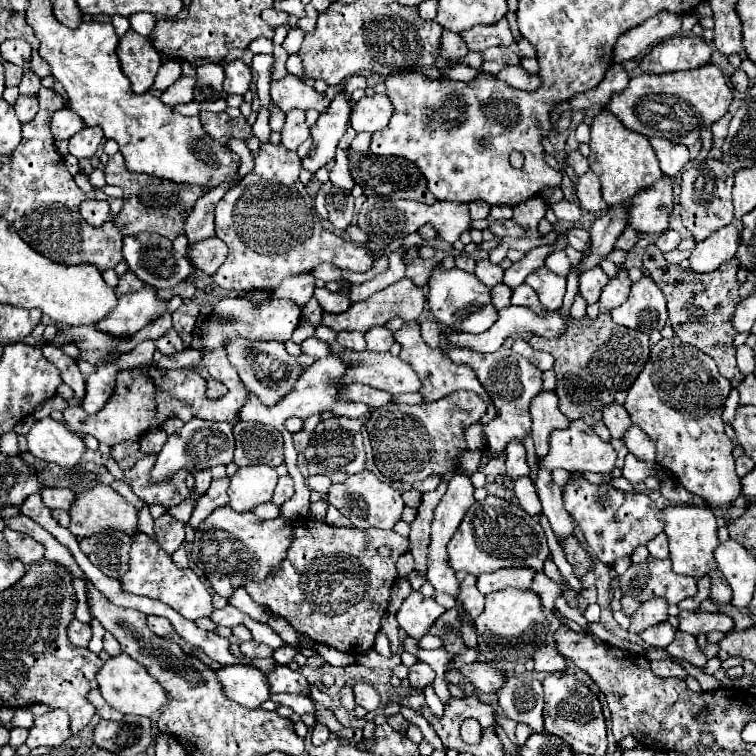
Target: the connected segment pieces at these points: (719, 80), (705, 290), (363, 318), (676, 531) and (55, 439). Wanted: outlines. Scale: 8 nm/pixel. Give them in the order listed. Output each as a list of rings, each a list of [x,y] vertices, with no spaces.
[[[708,63],[700,69],[668,75],[638,75],[630,79],[630,85],[624,91],[614,93],[604,109],[614,113],[636,133],[646,137],[664,137],[692,147],[700,137],[700,129],[708,123],[716,123],[728,111],[730,101],[732,91],[728,89],[720,67]]]
[[[654,243],[646,247],[642,261],[648,275],[656,281],[656,285],[666,295],[670,323],[674,333],[680,337],[680,341],[694,345],[702,353],[710,355],[716,361],[720,373],[732,383],[732,387],[738,387],[740,381],[744,379],[736,365],[736,347],[734,347],[736,329],[732,329],[732,313],[740,301],[738,279],[736,279],[738,261],[730,259],[724,265],[720,265],[716,271],[700,275],[690,269],[680,269],[678,265],[668,263],[664,259],[664,253]]]
[[[404,277],[400,279],[398,283],[374,293],[372,297],[368,297],[366,301],[360,301],[360,303],[354,303],[348,311],[344,313],[322,313],[322,325],[334,329],[334,331],[340,331],[340,329],[348,329],[348,331],[360,331],[360,333],[366,333],[370,327],[376,327],[376,325],[384,325],[388,319],[394,319],[394,317],[400,317],[404,321],[410,321],[410,319],[418,319],[418,315],[422,313],[424,309],[424,291],[422,287],[418,287],[412,279]]]
[[[674,505],[660,511],[660,519],[664,521],[664,533],[668,535],[670,543],[670,559],[674,573],[690,575],[690,577],[704,577],[712,569],[718,569],[714,561],[714,549],[718,547],[718,523],[716,517],[708,507],[696,507],[696,505]]]
[[[52,417],[36,421],[26,439],[32,455],[60,467],[76,467],[86,451],[82,437],[78,437],[64,423],[54,421]]]

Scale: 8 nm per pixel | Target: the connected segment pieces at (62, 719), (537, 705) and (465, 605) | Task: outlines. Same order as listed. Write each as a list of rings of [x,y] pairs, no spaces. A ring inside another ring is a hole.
[[[52,709],[52,711],[44,713],[42,717],[34,719],[34,725],[26,739],[26,745],[30,749],[34,749],[38,745],[58,747],[70,735],[72,733],[68,729],[68,713],[64,709]]]
[[[530,673],[518,677],[508,677],[504,687],[496,691],[500,707],[504,713],[518,721],[518,723],[528,723],[532,731],[542,731],[544,721],[542,721],[542,707],[544,707],[544,697],[542,697],[542,683],[534,679]]]
[[[458,571],[456,577],[460,581],[460,593],[458,593],[456,601],[462,603],[460,607],[466,611],[468,619],[474,621],[484,611],[484,595],[476,589],[476,575]]]

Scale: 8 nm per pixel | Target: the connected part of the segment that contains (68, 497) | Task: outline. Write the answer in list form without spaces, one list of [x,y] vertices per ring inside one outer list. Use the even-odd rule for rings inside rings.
[[[46,487],[42,489],[42,501],[50,509],[68,509],[74,501],[72,489],[60,489],[60,487]]]

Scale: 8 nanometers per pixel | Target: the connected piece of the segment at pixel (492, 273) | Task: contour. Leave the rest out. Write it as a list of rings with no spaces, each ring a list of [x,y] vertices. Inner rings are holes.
[[[480,259],[476,263],[476,277],[490,289],[498,283],[502,283],[502,275],[504,275],[504,269],[500,265],[494,265],[490,259]]]

